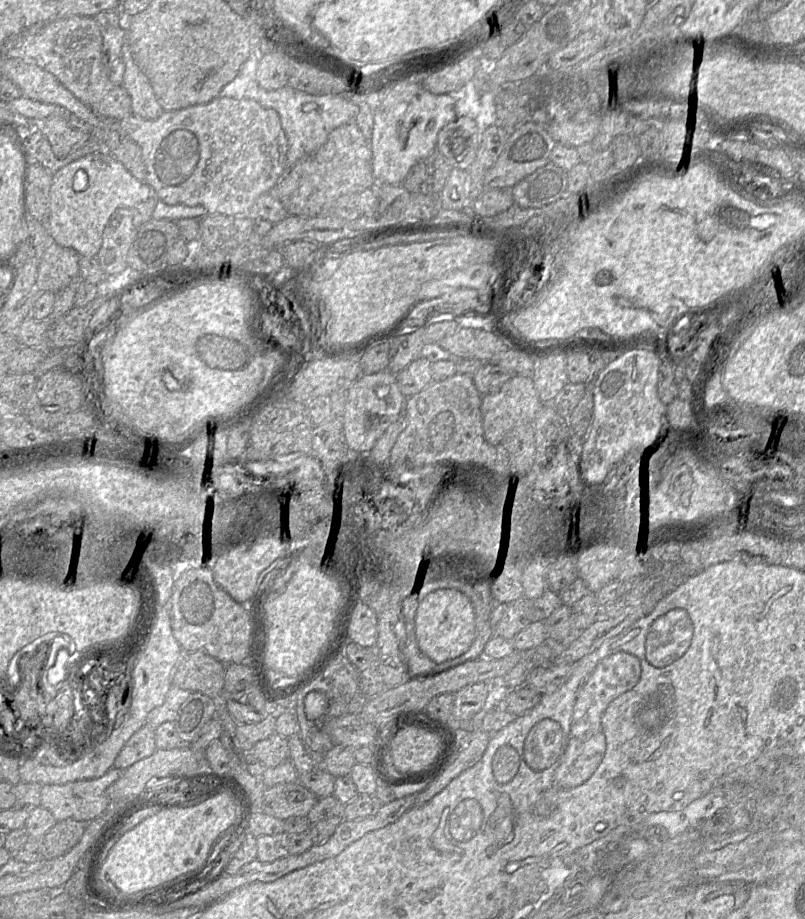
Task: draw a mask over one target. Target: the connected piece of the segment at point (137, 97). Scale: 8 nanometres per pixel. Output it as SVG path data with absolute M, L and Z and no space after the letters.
M125 38L121 56L124 63L124 74L121 86L131 98L133 114L145 119L156 119L160 117L164 109L156 100L149 79L135 62L127 43L127 38Z

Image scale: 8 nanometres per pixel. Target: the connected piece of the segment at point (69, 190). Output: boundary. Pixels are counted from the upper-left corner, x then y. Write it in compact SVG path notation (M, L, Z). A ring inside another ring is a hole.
M102 152L90 153L54 173L45 225L57 245L74 249L80 257L93 257L101 248L103 231L111 215L117 209L133 208L152 196L152 189L145 182L137 180L118 159Z

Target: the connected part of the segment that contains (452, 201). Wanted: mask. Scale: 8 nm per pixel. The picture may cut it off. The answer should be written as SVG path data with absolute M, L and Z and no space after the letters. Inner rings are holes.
M453 168L440 192L442 209L462 209L471 205L473 182L467 169Z

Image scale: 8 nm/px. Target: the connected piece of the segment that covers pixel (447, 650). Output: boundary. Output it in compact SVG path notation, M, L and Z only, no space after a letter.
M455 588L438 589L429 593L416 610L414 635L419 649L436 664L463 655L476 637L475 611L469 597Z

